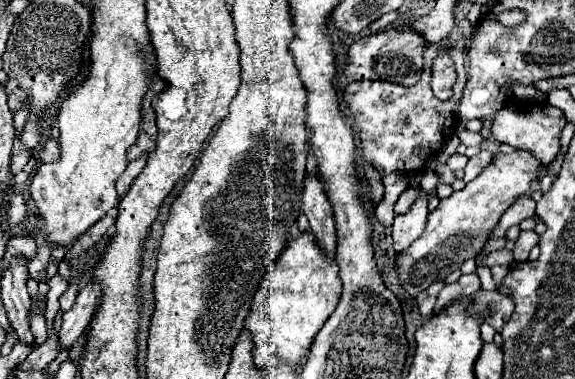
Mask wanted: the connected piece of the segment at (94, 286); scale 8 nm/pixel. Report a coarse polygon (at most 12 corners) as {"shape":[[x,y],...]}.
{"shape":[[87,282],[63,312],[59,350],[71,348],[89,326],[101,286]]}

